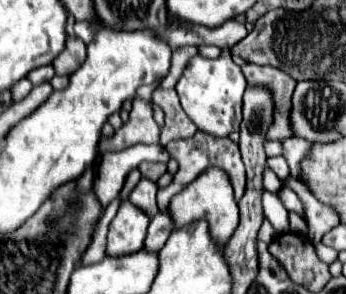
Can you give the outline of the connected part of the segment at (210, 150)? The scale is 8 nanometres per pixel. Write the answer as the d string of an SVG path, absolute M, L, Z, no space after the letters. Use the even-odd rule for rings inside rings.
M197 131L193 137L189 139L179 139L179 141L171 141L167 145L167 151L177 159L179 163L179 171L177 175L173 177L173 181L169 183L169 187L165 189L159 189L157 193L157 205L159 209L167 209L169 205L169 199L173 195L177 195L179 191L183 191L199 173L203 173L207 167L221 167L221 169L227 169L227 173L231 175L231 183L233 183L233 189L235 189L235 197L239 199L243 195L243 189L245 189L245 167L243 167L243 161L241 161L241 153L239 153L239 145L233 143L229 137L213 137L209 133L203 133L203 131ZM231 169L239 169L239 175L235 175Z

